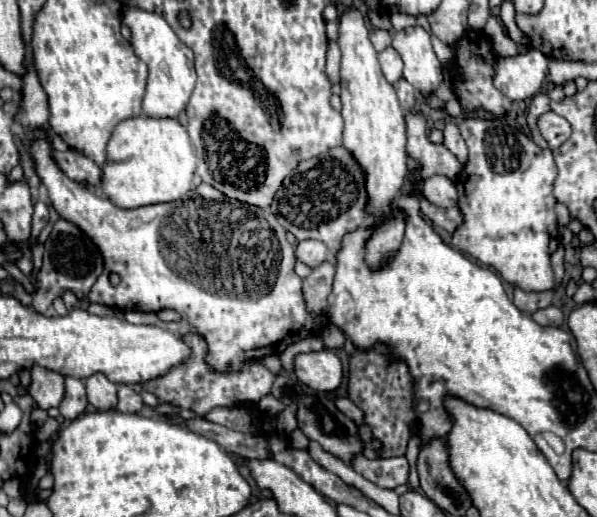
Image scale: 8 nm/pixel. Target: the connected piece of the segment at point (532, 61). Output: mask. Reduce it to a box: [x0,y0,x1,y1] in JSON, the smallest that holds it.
[495,47,549,101]

